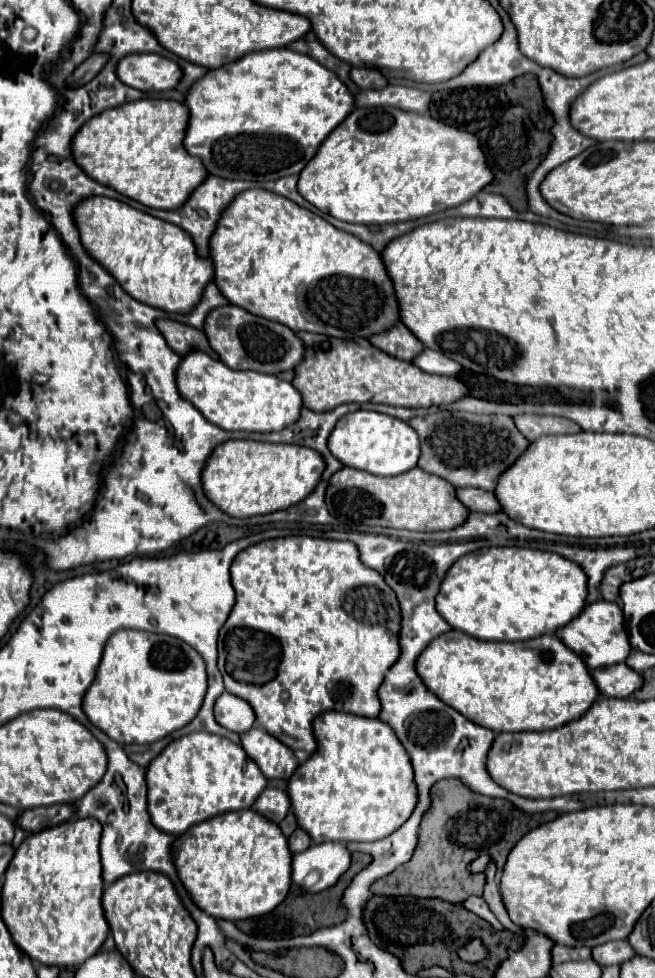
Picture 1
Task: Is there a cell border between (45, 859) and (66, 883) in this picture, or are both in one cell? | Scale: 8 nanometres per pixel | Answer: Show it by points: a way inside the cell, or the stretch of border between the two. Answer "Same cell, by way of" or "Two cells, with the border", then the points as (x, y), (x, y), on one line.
Same cell, by way of (63, 873)

